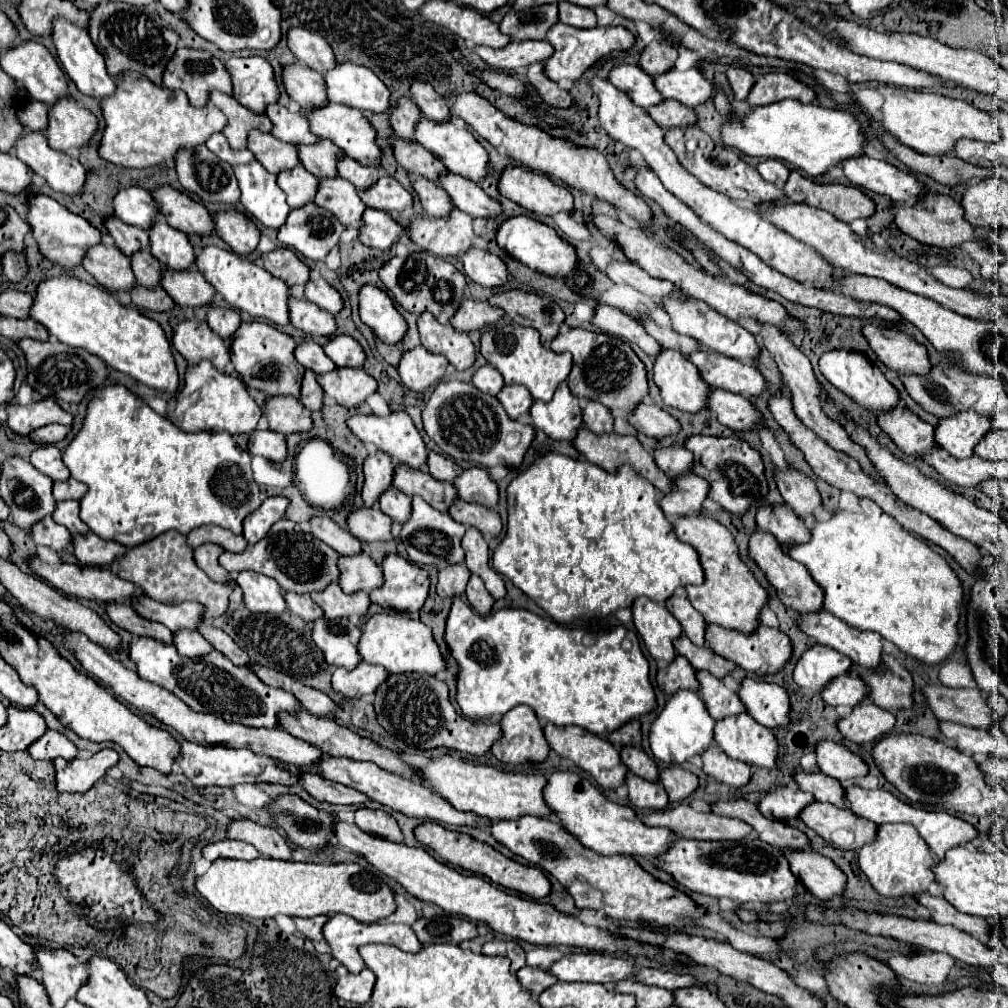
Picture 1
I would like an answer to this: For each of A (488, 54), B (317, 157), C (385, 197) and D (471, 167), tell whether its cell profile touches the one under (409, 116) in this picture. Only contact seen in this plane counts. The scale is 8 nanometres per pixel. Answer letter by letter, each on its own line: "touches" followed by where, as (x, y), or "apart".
A: apart
B: apart
C: apart
D: touches (416, 125)

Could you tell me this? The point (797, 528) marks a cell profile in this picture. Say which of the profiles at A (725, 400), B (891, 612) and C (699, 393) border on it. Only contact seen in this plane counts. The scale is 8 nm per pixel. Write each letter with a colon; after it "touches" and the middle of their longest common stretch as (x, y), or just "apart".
A: apart
B: touches (800, 542)
C: apart

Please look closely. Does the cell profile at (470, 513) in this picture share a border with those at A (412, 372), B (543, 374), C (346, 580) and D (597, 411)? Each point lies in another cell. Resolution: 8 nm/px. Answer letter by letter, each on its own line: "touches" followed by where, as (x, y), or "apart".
A: apart
B: apart
C: apart
D: apart

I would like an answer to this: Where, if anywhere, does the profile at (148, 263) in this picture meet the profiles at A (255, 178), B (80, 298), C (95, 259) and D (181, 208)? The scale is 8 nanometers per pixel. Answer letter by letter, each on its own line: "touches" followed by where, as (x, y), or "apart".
A: apart
B: apart
C: touches (132, 270)
D: apart

